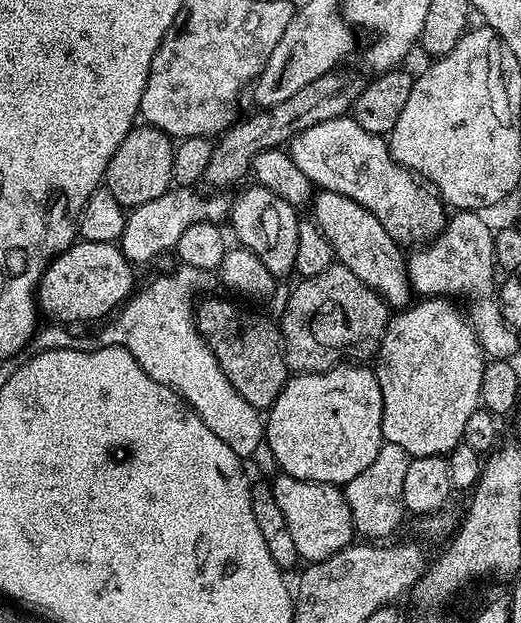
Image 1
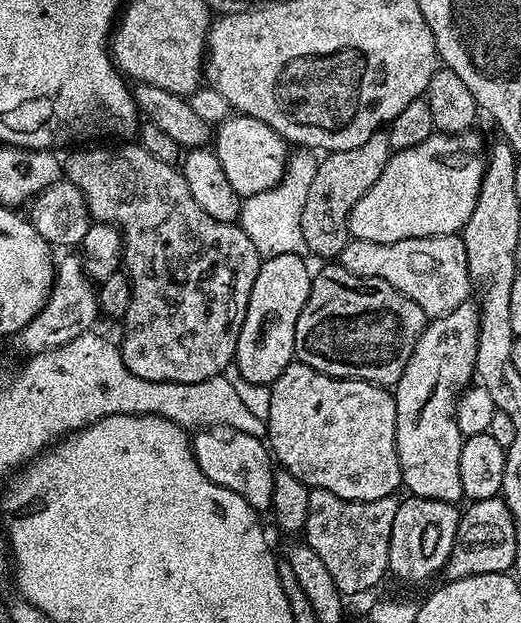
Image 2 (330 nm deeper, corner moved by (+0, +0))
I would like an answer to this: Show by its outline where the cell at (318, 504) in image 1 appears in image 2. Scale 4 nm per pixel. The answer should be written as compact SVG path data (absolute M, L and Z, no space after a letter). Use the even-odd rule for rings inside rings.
M214 426L197 431L190 440L192 453L202 474L226 490L234 490L257 513L264 514L271 509L274 494L274 460L259 436L242 434L230 426Z

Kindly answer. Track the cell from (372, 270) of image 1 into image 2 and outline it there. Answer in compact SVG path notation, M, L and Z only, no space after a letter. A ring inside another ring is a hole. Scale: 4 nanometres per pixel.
M239 114L220 121L214 132L214 151L218 162L222 162L222 171L226 173L230 186L234 186L241 198L274 187L284 177L290 155L289 145L273 128L266 126L266 122Z

